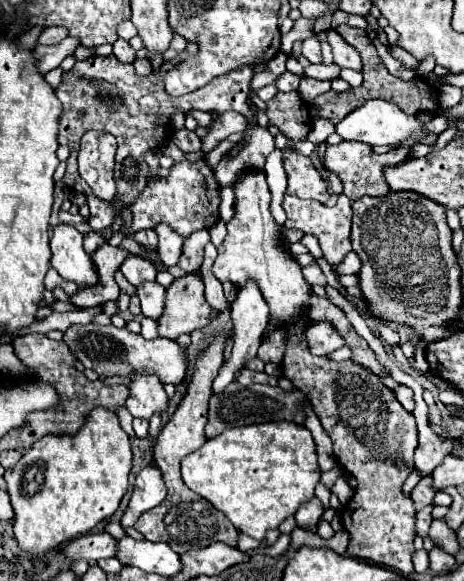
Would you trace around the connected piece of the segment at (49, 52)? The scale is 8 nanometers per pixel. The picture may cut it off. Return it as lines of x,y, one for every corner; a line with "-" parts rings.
67,37
67,39
63,39
59,45
51,45
51,47
37,45
37,47
31,51
31,55
33,55
33,59
39,63
37,69
45,75
47,71
59,67
61,61
63,61
67,55
71,55
77,45
79,45
77,39

